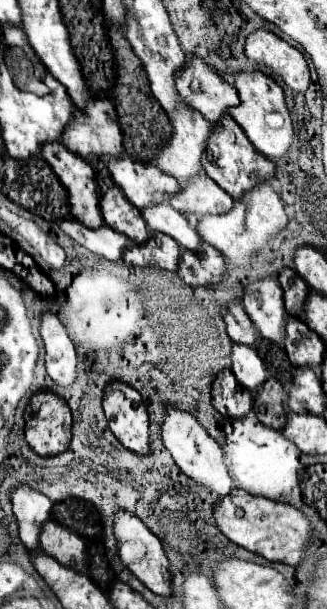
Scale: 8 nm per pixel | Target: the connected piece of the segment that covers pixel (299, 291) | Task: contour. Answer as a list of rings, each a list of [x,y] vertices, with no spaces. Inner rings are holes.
[[[284,267],[278,273],[278,281],[284,291],[284,303],[288,315],[304,317],[304,301],[308,295],[308,285],[304,283],[304,279],[292,267]]]

